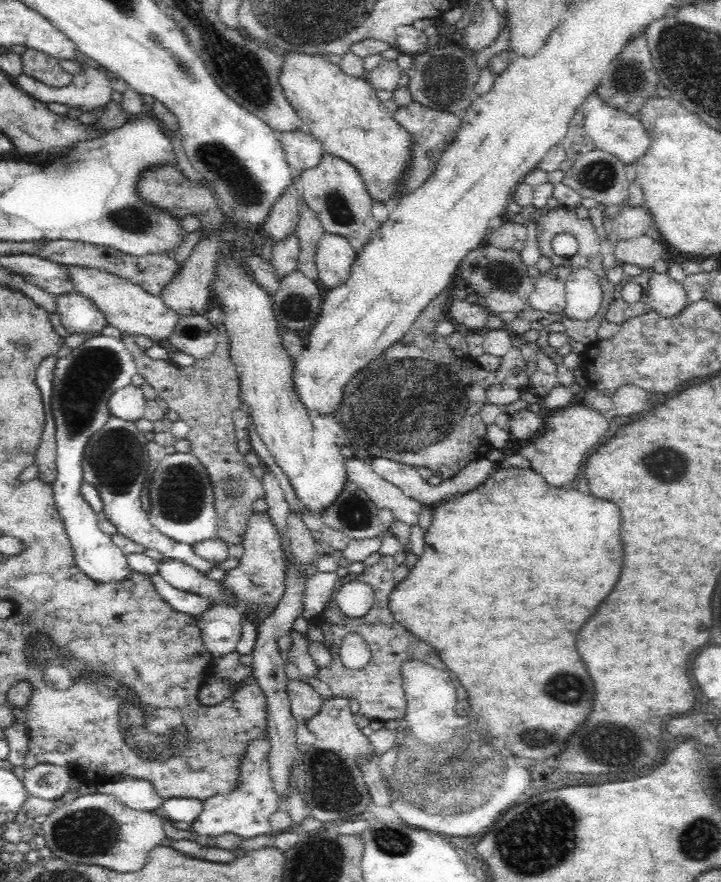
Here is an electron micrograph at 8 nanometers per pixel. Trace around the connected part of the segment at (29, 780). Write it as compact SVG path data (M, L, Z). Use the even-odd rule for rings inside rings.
M37 764L33 770L25 774L22 783L28 795L53 801L68 790L70 779L66 768L58 768L52 764Z

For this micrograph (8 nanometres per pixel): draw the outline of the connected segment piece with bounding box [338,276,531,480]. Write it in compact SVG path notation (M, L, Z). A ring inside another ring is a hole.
M454 276L450 284L418 316L406 335L350 380L346 385L343 406L338 416L340 421L346 424L346 428L356 436L360 448L370 450L376 457L393 460L416 469L422 467L441 472L439 476L443 480L452 480L457 472L473 460L488 456L498 459L503 457L501 450L495 449L486 439L486 424L479 416L480 410L487 403L486 390L496 383L508 383L522 390L529 389L531 377L526 367L527 361L516 346L511 346L508 352L500 357L500 366L495 371L486 371L470 357L459 359L455 357L455 349L438 334L436 325L440 320L450 317L449 309L456 290ZM515 367L520 369L518 376L511 375Z

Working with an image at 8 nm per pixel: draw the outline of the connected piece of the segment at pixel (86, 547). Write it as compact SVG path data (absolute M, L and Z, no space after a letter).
M104 335L86 339L68 356L54 357L54 361L50 407L55 421L57 446L57 477L51 484L55 509L69 536L78 568L94 580L122 580L130 570L127 557L112 542L111 536L100 530L97 512L82 493L82 482L85 481L82 462L90 438L110 419L111 396L132 382L136 365L122 340Z

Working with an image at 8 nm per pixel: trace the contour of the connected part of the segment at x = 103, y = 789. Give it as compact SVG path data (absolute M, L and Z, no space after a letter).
M109 780L98 786L98 792L118 797L133 810L156 811L163 806L163 798L147 780Z

